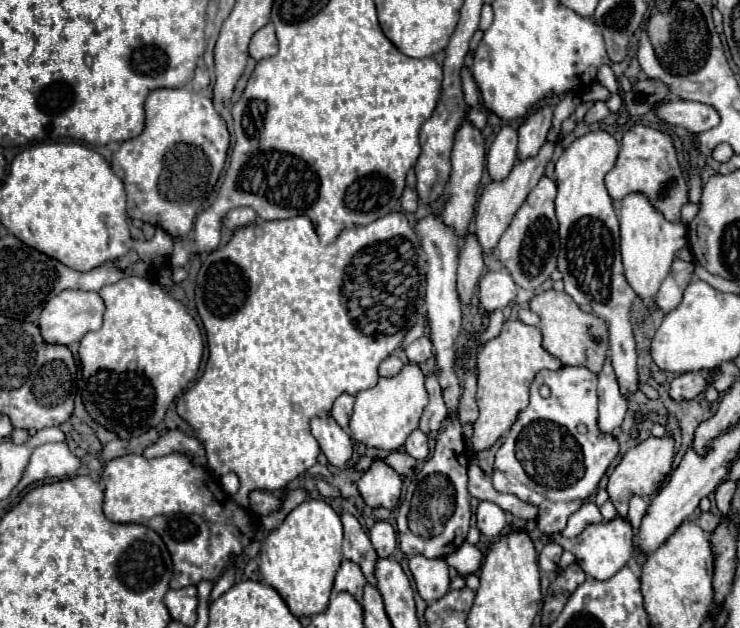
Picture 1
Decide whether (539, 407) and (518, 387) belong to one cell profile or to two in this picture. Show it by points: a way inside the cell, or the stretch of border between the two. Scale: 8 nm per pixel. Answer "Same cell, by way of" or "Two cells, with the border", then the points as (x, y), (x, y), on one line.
Two cells, with the border (501, 440), (516, 423), (520, 412), (526, 409), (527, 403), (529, 403), (529, 389), (536, 374), (545, 369), (556, 371), (563, 365)

